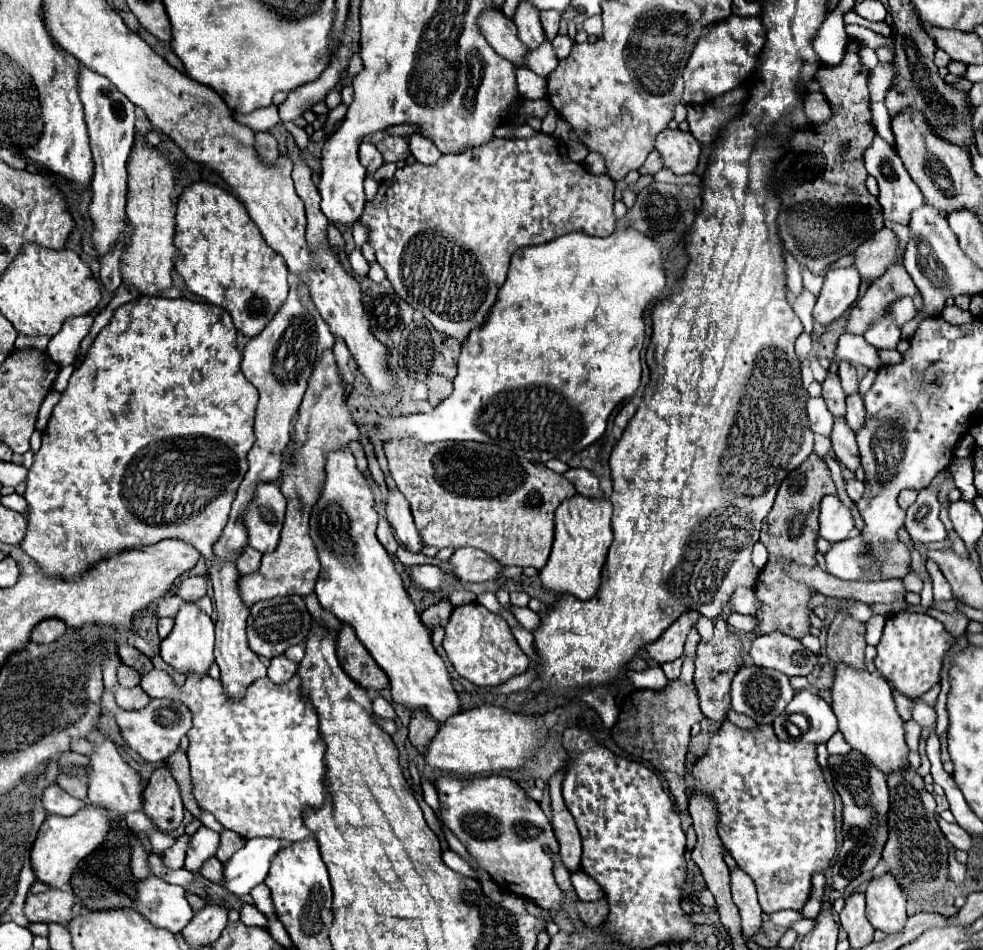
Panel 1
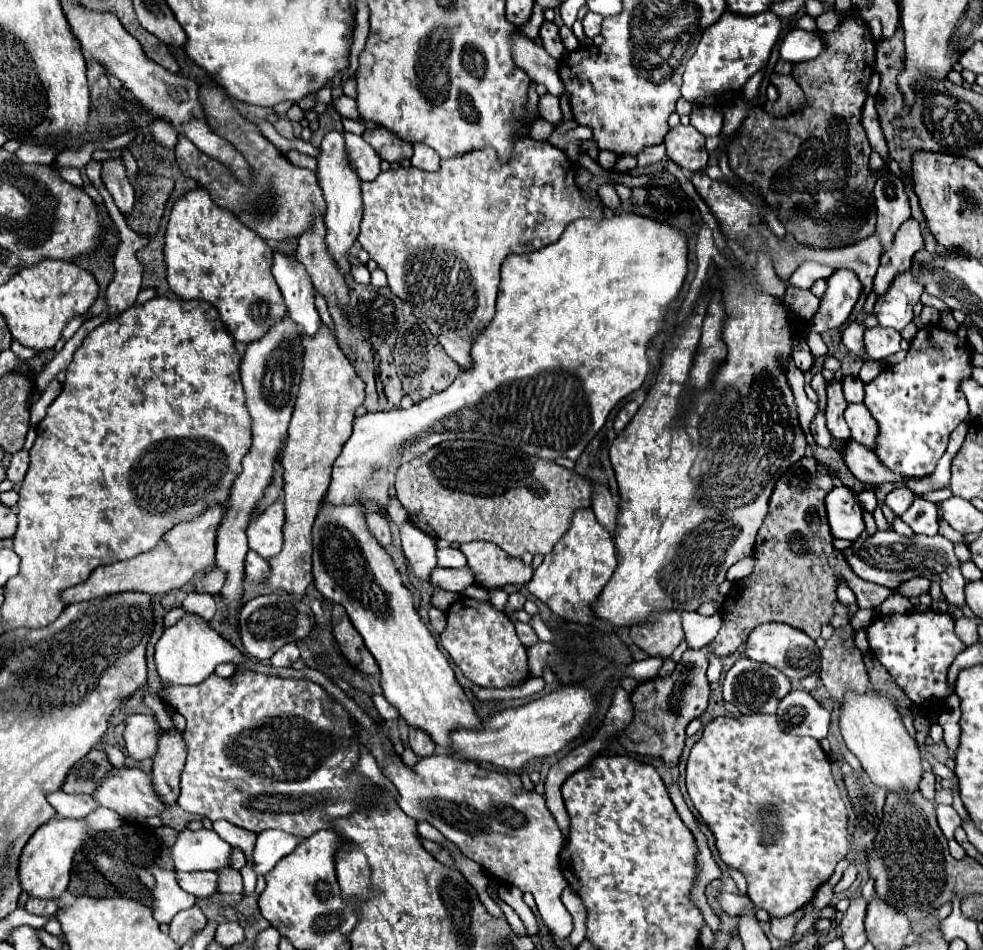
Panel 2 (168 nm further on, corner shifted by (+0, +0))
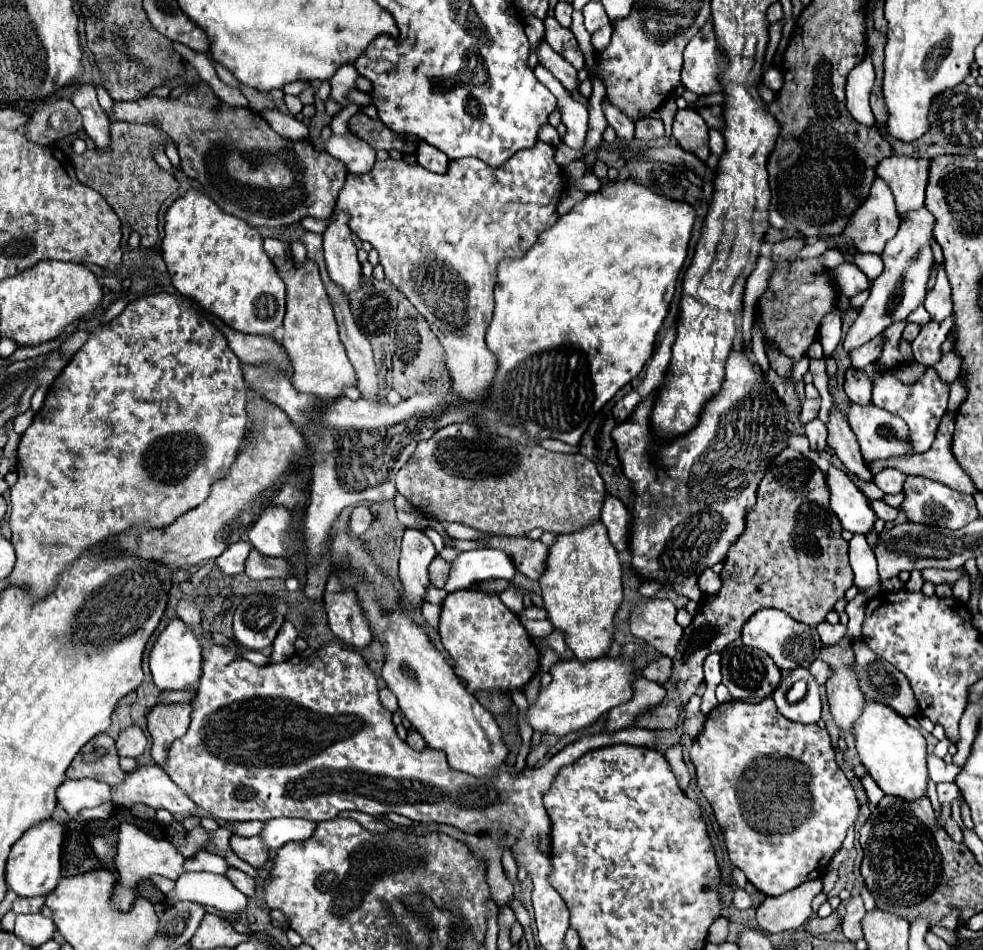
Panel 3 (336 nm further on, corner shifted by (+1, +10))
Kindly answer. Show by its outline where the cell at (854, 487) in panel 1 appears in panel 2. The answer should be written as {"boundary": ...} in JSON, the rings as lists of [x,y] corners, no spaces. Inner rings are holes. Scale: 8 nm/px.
{"boundary":[[[866,488],[866,490],[862,490],[862,492],[858,494],[858,502],[860,502],[862,508],[868,510],[868,512],[874,512],[874,508],[876,508],[876,496],[874,496],[874,492],[872,492],[870,488]]]}

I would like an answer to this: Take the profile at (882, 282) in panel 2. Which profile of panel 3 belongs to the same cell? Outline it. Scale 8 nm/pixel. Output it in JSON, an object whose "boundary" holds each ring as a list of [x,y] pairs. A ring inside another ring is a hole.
{"boundary":[[[889,156],[877,164],[877,176],[889,184],[901,214],[923,206],[929,162],[929,158]]]}

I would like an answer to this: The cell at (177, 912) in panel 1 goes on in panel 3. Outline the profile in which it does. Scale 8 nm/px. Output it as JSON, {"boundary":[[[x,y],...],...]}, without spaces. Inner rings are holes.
{"boundary":[[[123,822],[119,826],[119,842],[117,842],[117,856],[115,856],[115,868],[119,872],[119,882],[117,882],[117,888],[113,892],[113,901],[121,911],[130,910],[133,900],[137,898],[135,888],[141,880],[145,880],[153,874],[177,880],[185,872],[183,862],[185,862],[185,858],[177,852],[177,848],[169,840],[165,840],[165,838],[157,840],[157,838],[145,834],[143,830],[139,830],[137,826]]]}

